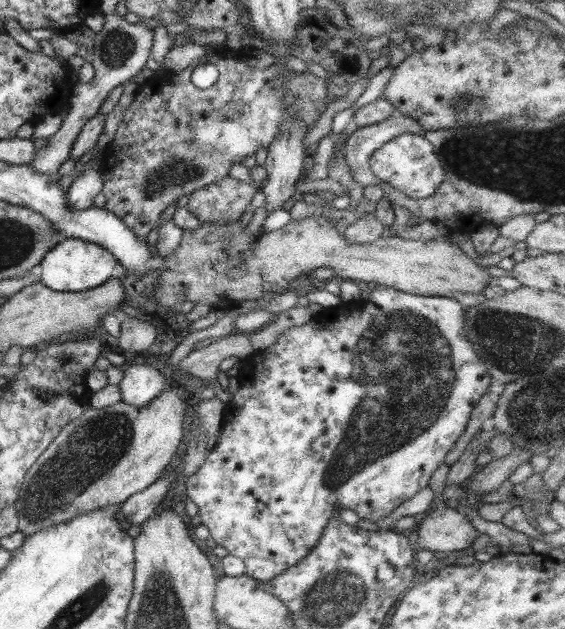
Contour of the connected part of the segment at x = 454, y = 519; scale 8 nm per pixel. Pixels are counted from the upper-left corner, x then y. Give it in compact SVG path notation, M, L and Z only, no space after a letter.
M429 510L415 526L415 532L418 549L432 553L463 550L476 538L476 529L470 527L465 514L456 511L435 514Z

